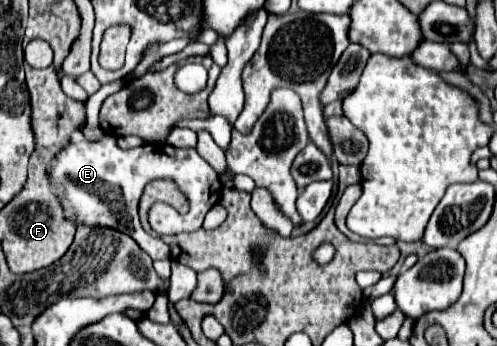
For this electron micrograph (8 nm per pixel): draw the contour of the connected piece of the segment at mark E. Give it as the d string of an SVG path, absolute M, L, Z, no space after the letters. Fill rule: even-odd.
M104 135L98 141L72 139L56 157L48 171L48 179L54 187L62 185L64 195L60 205L72 223L92 225L92 227L110 227L118 229L130 237L152 257L152 259L168 259L170 249L162 239L150 237L144 233L138 217L138 203L144 193L144 187L156 179L174 181L178 189L186 195L192 211L192 219L200 227L204 215L218 203L222 183L212 165L198 155L196 149L176 149L168 143L146 143L134 149L122 149L112 135Z

